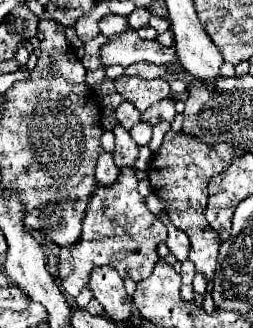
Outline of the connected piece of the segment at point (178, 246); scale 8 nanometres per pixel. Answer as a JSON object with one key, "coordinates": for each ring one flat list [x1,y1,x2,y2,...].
{"coordinates":[[159,214,159,216,155,217,167,226,167,246,169,246,171,254,173,254,179,262,187,260,187,256,189,256,189,238,187,238,187,234,185,234,183,230,175,228,166,214]]}

